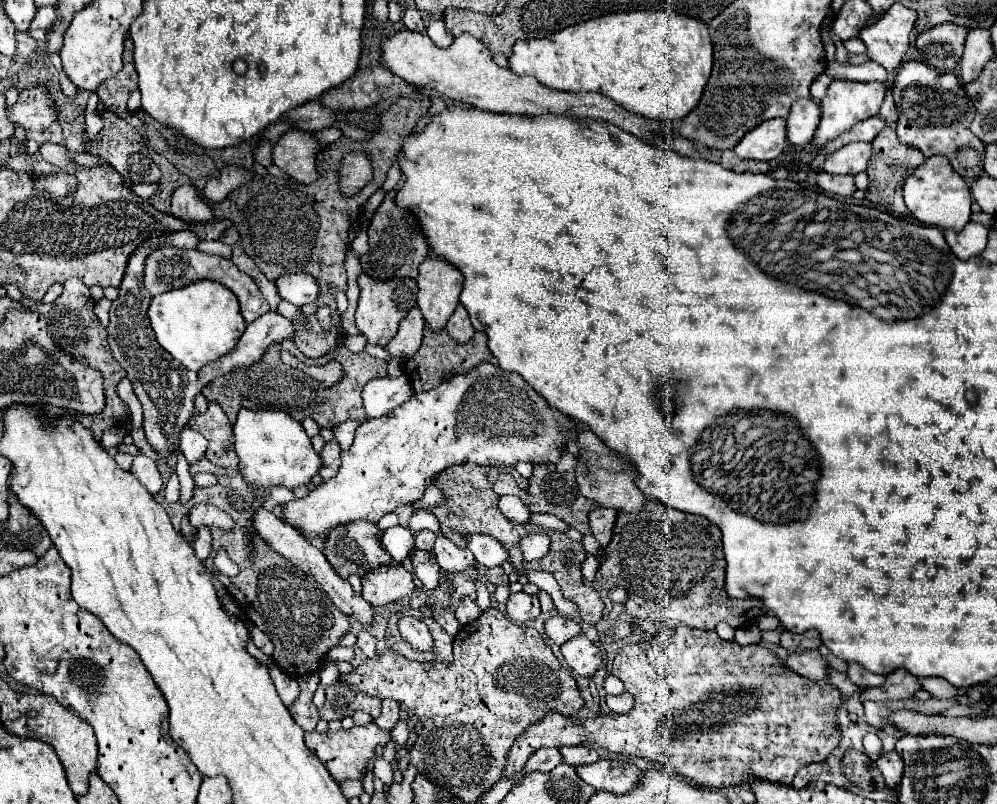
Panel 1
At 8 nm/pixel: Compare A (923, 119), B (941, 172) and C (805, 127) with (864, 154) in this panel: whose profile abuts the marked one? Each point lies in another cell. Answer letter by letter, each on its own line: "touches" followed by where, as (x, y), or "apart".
A: apart
B: apart
C: apart

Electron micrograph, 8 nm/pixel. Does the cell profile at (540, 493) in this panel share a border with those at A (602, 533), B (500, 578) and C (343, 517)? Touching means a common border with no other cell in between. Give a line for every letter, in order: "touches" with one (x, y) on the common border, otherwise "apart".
A: touches (588, 519)
B: apart
C: touches (551, 463)

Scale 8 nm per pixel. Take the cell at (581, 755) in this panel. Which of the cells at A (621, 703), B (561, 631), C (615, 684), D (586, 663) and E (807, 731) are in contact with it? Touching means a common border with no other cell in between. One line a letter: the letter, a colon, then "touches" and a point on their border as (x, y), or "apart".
A: apart
B: apart
C: apart
D: apart
E: touches (573, 745)

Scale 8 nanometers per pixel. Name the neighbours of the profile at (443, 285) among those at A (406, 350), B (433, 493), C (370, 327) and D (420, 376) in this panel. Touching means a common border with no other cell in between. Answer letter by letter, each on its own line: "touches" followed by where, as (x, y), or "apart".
A: touches (422, 315)
B: apart
C: touches (415, 291)
D: touches (434, 330)

